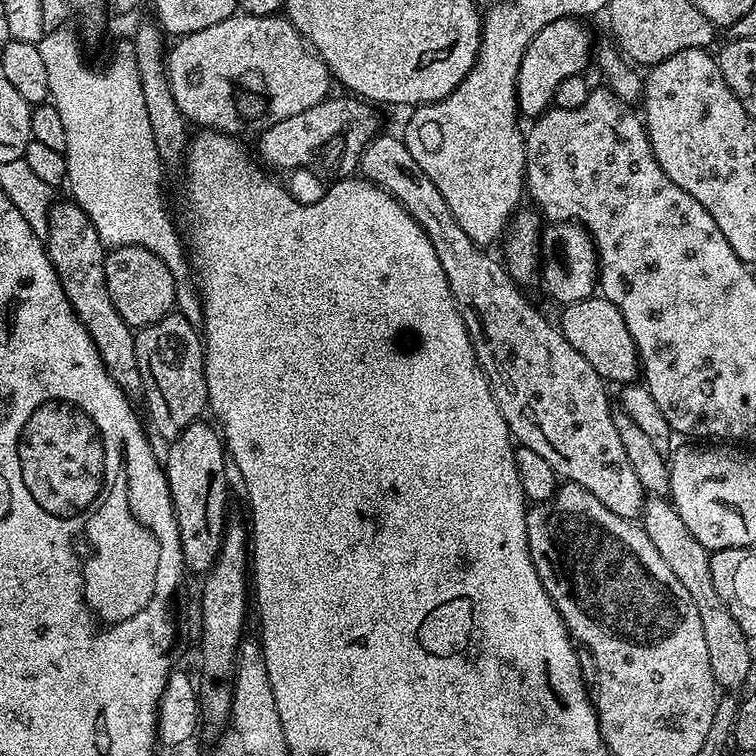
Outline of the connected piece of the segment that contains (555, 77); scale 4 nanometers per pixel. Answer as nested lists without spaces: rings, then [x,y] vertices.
[[[576,18],[555,20],[547,24],[530,42],[524,52],[522,66],[516,79],[516,103],[519,111],[529,118],[541,116],[555,101],[558,86],[571,76],[579,76],[585,71],[588,60],[593,59],[592,36],[588,33],[587,23]]]

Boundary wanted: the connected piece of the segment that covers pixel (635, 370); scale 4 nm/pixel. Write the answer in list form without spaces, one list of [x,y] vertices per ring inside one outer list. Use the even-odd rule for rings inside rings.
[[[593,294],[573,304],[563,305],[564,312],[558,319],[560,333],[598,370],[600,377],[606,382],[612,380],[616,386],[631,384],[641,375],[640,356],[636,353],[634,338],[630,338],[630,330],[626,330],[626,322],[614,306],[603,294]]]

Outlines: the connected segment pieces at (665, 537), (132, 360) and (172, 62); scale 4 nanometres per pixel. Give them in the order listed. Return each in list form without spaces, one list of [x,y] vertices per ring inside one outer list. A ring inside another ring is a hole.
[[[648,496],[644,501],[642,526],[654,542],[658,554],[670,565],[670,570],[678,577],[678,582],[686,586],[690,598],[694,598],[694,606],[698,606],[698,615],[702,618],[702,631],[706,634],[706,651],[710,654],[710,670],[714,674],[717,685],[721,689],[738,690],[748,680],[752,672],[752,648],[750,638],[738,626],[734,614],[718,598],[718,590],[714,587],[714,578],[710,578],[710,552],[703,548],[686,530],[686,522],[678,518],[678,510],[663,496]]]
[[[77,203],[52,204],[48,214],[46,247],[50,262],[62,282],[62,290],[78,322],[82,322],[86,334],[90,334],[110,378],[128,397],[139,397],[144,391],[144,383],[134,354],[134,329],[122,319],[118,310],[114,310],[114,302],[110,302],[104,269],[105,244],[100,240],[98,230],[91,224],[90,218]]]
[[[237,14],[226,18],[222,22],[218,22],[218,26],[206,26],[206,30],[198,30],[189,36],[181,36],[175,41],[176,44],[167,49],[167,71],[170,90],[173,91],[174,100],[177,103],[178,110],[184,115],[184,118],[193,125],[201,124],[199,127],[204,130],[211,130],[213,132],[223,132],[225,134],[239,133],[240,128],[240,112],[236,109],[236,80],[240,80],[243,76],[248,76],[253,72],[254,75],[260,76],[260,80],[264,83],[264,92],[268,95],[268,112],[272,115],[273,121],[281,120],[282,118],[294,118],[294,114],[302,114],[306,110],[310,110],[310,106],[318,106],[323,100],[327,100],[334,88],[334,81],[332,73],[328,71],[328,67],[324,64],[324,60],[318,55],[305,40],[302,33],[300,33],[290,21],[283,15],[277,14],[274,16],[250,16],[247,14]]]

